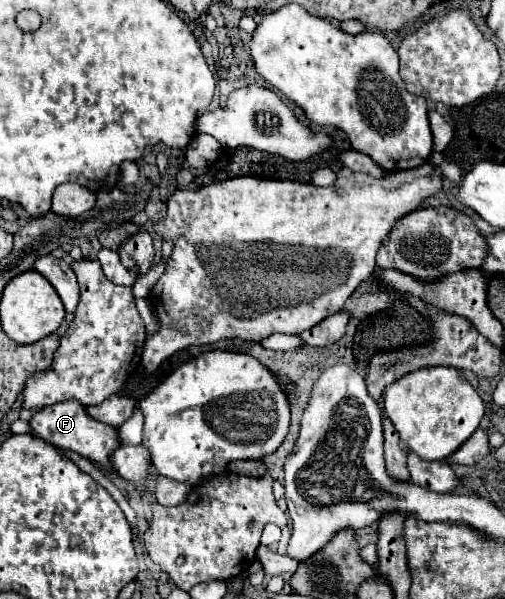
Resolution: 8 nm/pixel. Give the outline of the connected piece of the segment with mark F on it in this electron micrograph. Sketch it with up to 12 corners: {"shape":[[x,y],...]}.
{"shape":[[80,402],[38,410],[34,434],[114,472],[118,428]]}

